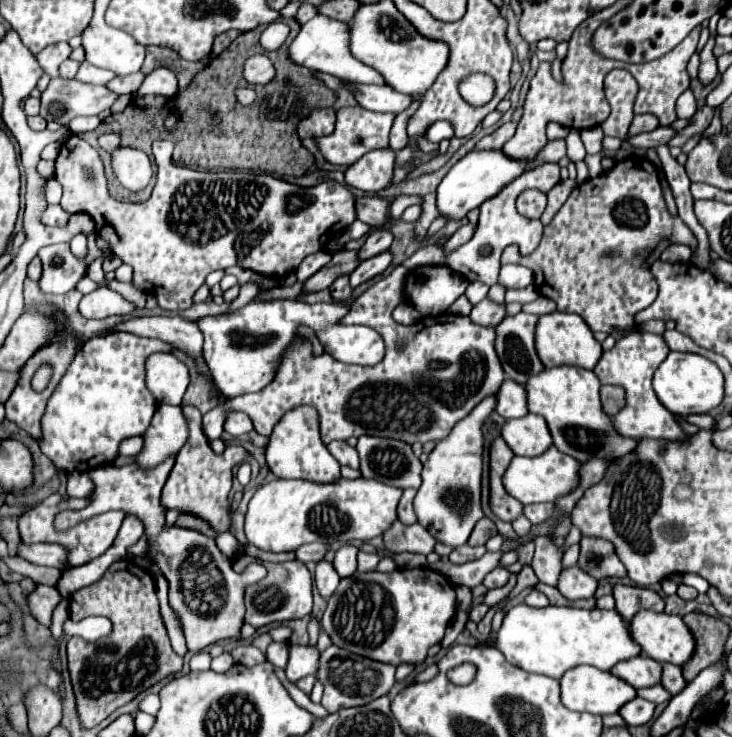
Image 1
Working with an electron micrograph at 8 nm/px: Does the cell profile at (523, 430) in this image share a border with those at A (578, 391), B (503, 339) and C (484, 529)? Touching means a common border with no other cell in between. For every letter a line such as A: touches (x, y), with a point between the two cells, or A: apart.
A: touches (546, 424)
B: apart
C: apart

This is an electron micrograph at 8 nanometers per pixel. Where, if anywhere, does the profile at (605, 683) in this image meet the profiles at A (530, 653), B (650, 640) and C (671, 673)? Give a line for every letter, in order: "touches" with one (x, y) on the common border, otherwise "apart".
A: touches (583, 664)
B: apart
C: apart

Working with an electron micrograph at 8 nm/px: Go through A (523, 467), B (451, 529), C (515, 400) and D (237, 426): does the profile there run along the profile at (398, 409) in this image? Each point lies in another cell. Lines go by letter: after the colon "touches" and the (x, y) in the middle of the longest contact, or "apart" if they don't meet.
A: apart
B: touches (464, 417)
C: touches (499, 387)
D: touches (242, 412)

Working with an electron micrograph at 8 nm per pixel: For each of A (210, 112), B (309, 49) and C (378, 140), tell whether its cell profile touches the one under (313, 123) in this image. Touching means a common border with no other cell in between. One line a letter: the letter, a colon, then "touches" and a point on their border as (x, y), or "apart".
A: touches (307, 115)
B: apart
C: touches (333, 128)

